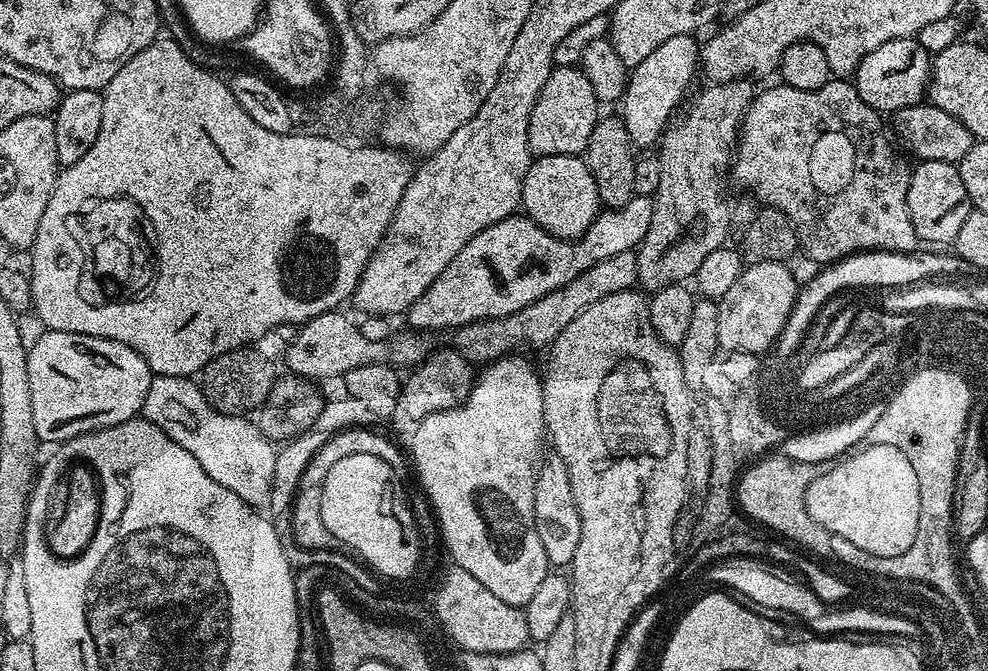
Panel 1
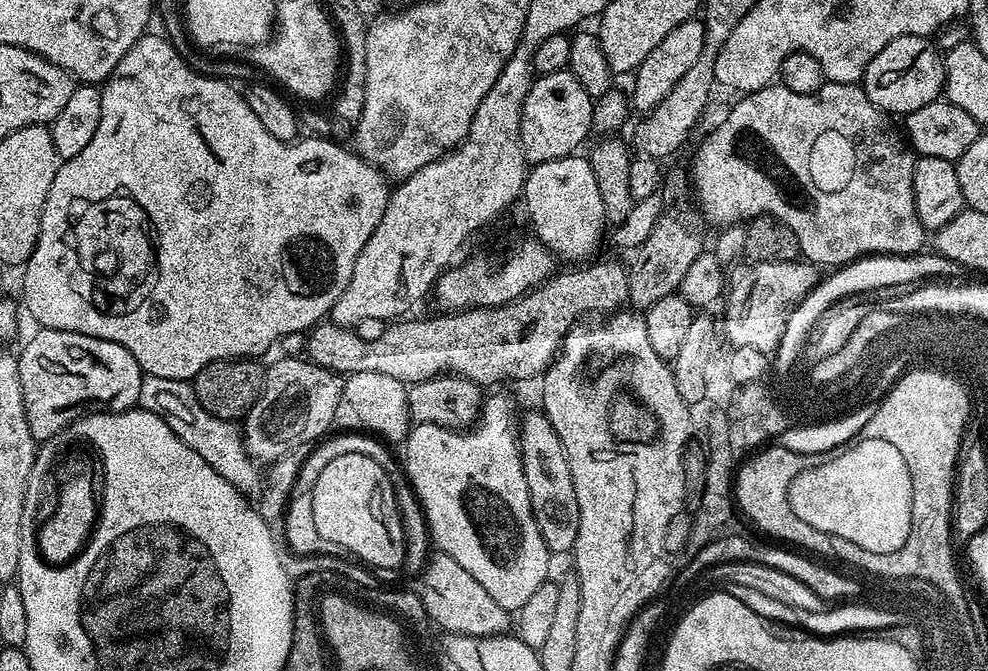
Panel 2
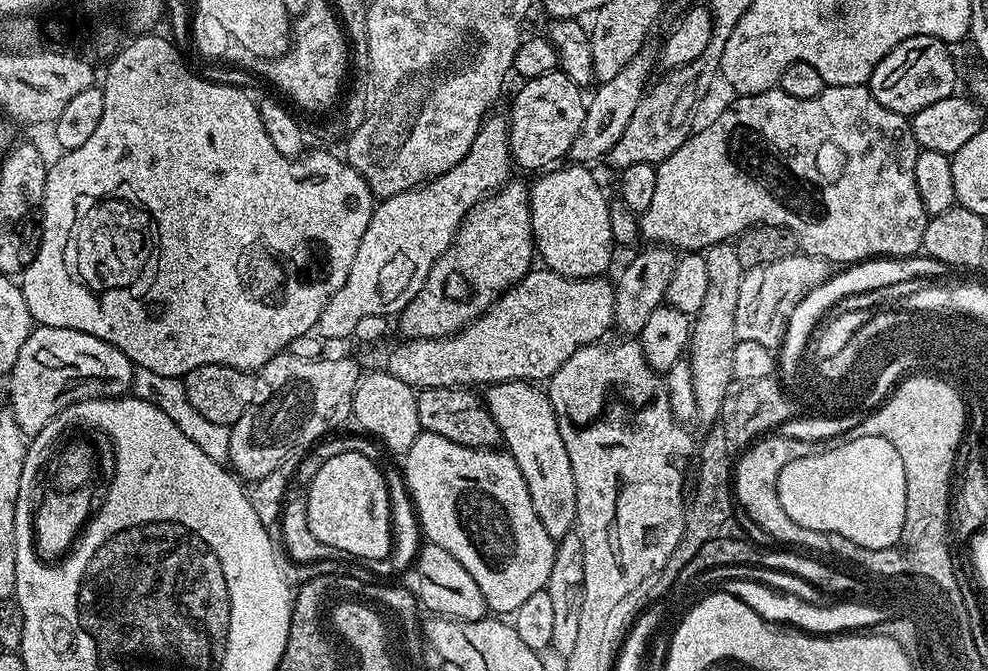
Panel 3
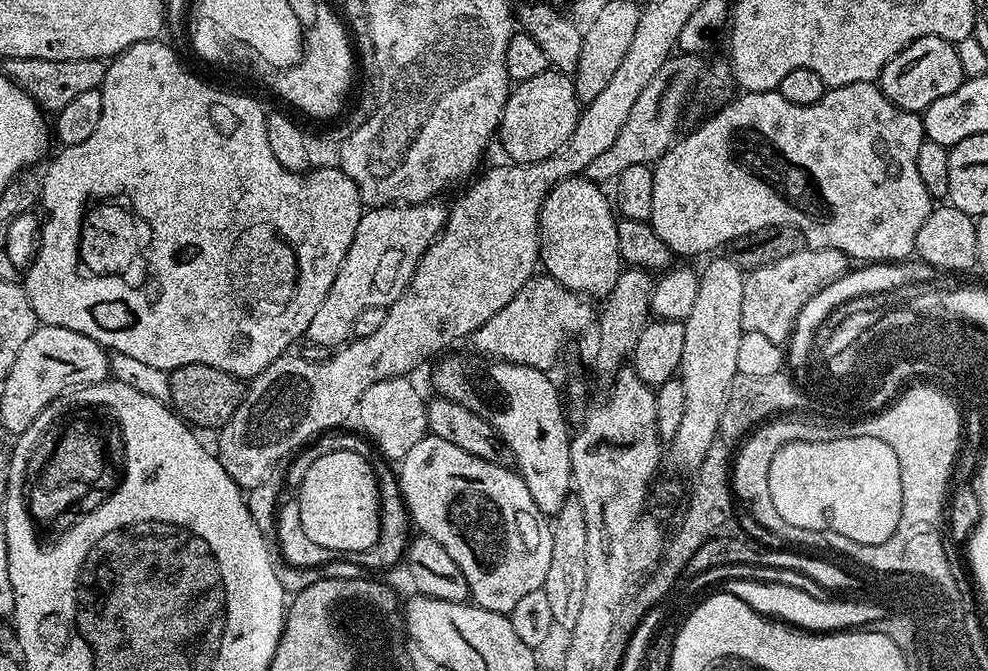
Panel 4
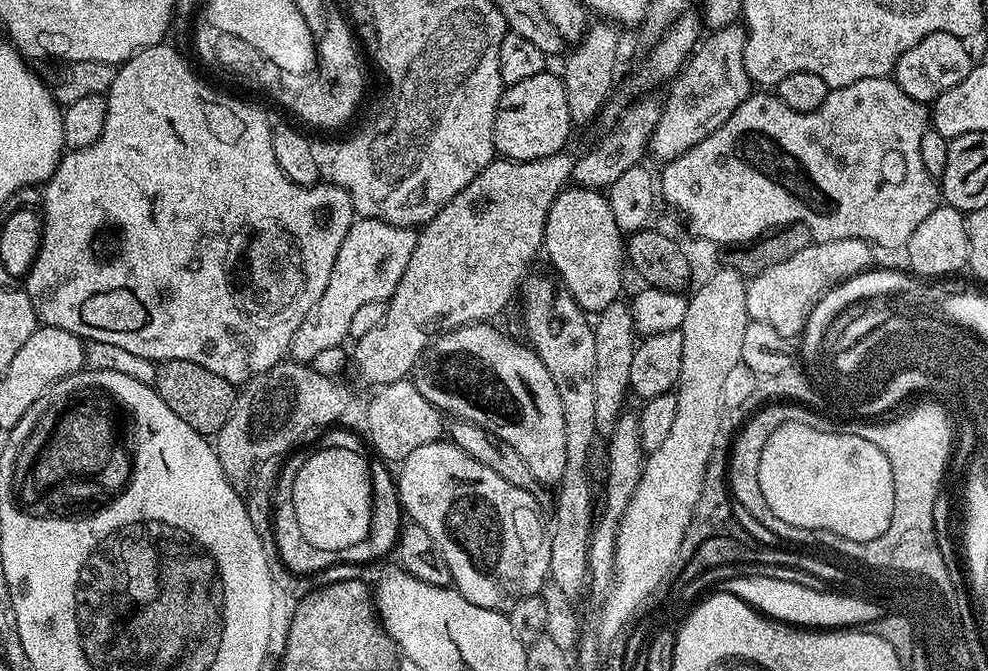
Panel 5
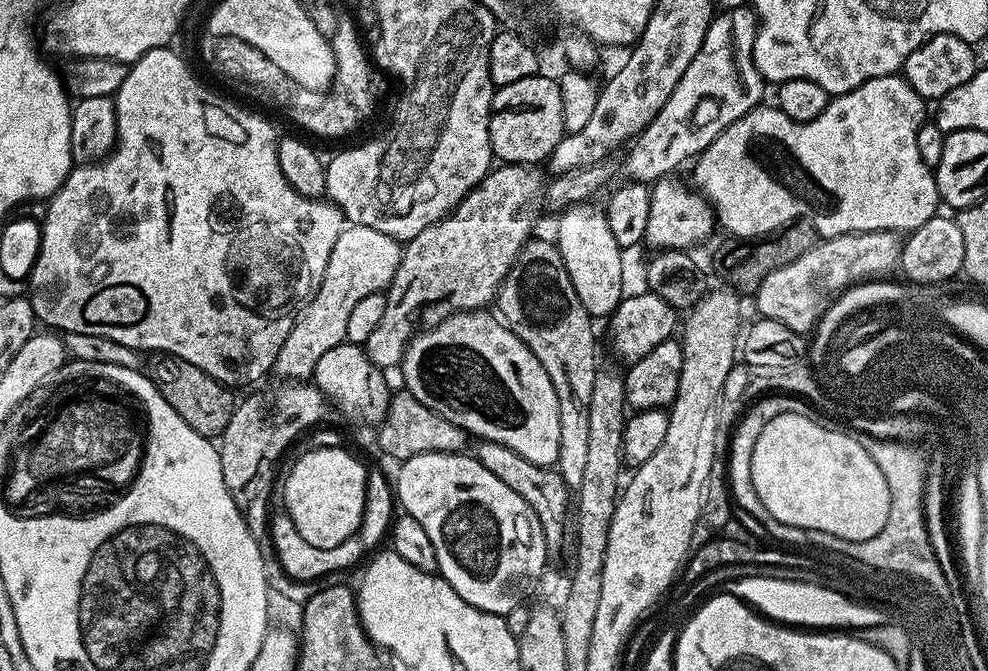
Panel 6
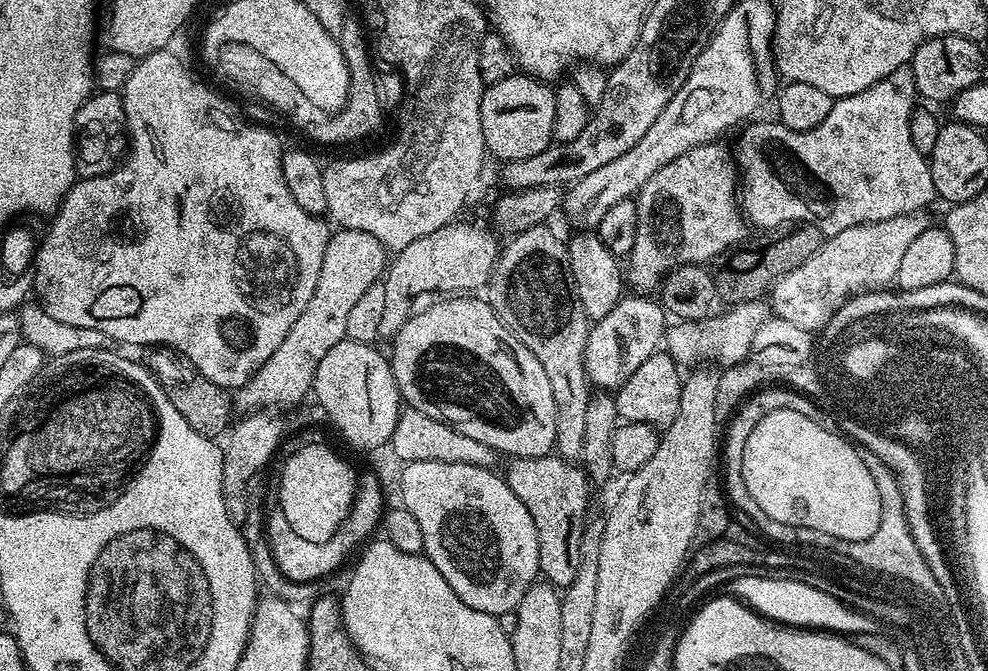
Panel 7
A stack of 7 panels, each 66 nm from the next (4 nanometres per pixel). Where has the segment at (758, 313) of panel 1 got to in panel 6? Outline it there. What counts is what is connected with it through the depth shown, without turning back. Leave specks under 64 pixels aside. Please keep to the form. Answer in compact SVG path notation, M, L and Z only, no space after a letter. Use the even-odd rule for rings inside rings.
M855 232L854 234L842 234L821 239L813 248L806 250L806 254L802 254L802 258L794 258L794 262L790 262L790 266L782 266L779 270L766 274L766 278L756 287L754 293L756 308L760 311L757 313L763 319L780 322L782 326L795 332L811 333L824 309L841 292L852 287L853 284L883 277L890 273L888 271L891 268L895 269L900 262L901 247L901 237L894 232Z

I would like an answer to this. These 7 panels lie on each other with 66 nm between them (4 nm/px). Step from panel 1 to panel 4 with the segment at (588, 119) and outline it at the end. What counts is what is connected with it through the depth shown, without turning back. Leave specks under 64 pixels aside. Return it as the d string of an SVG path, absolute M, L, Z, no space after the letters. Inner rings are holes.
M549 70L538 74L538 78L519 81L509 91L508 101L502 110L500 127L498 129L498 144L504 147L504 152L509 161L514 164L529 164L542 162L542 158L550 158L574 134L574 126L580 121L582 101L576 96L576 86L571 75Z

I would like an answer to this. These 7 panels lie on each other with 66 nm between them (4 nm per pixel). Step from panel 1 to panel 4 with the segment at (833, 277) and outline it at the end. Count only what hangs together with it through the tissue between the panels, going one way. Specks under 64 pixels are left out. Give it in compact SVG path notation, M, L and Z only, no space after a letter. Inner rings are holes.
M909 258L903 262L868 262L863 266L853 267L845 272L842 278L830 282L830 286L826 286L826 290L818 290L818 294L814 294L814 298L810 298L810 302L806 302L806 306L802 306L802 314L798 314L798 318L792 327L791 337L787 343L790 365L801 365L804 355L810 356L808 345L809 341L813 340L813 329L820 323L821 317L829 309L835 307L844 308L848 306L851 300L856 300L859 296L876 296L879 292L892 292L895 290L896 284L900 282L906 284L920 283L922 284L920 286L924 286L927 285L924 283L931 276L934 276L934 269L919 258Z

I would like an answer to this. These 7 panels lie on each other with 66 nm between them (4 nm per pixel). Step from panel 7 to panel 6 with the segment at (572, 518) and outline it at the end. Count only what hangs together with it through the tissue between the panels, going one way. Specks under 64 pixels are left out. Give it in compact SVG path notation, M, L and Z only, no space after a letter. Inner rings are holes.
M481 440L475 446L477 448L474 449L474 455L477 460L482 462L482 466L486 466L486 470L490 470L490 474L496 475L501 482L506 482L506 486L510 486L514 490L514 494L522 494L522 498L526 498L530 510L534 510L534 514L538 514L538 522L542 522L542 534L546 538L549 553L556 554L560 543L564 540L564 523L567 520L569 523L570 520L568 483L561 478L555 467L534 466L534 462L526 462L526 458L522 458L522 454L514 454L514 450L510 450L510 446L502 446L498 442L489 440Z

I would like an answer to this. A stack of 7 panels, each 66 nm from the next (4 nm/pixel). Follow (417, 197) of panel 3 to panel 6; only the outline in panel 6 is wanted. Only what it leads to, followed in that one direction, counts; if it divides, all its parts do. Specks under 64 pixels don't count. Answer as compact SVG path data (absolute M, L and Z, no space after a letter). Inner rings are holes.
M348 224L338 234L338 242L334 242L334 250L330 250L330 262L326 262L326 274L322 274L322 282L314 294L314 298L296 316L290 334L286 334L286 342L282 342L282 350L278 350L278 358L274 369L275 375L290 380L307 381L312 375L314 366L318 366L318 358L326 354L326 350L334 350L334 346L346 341L346 325L350 322L350 314L354 305L362 302L370 294L384 292L392 283L394 274L398 270L401 241L390 238L390 234L382 234L382 230L370 230L370 226Z

